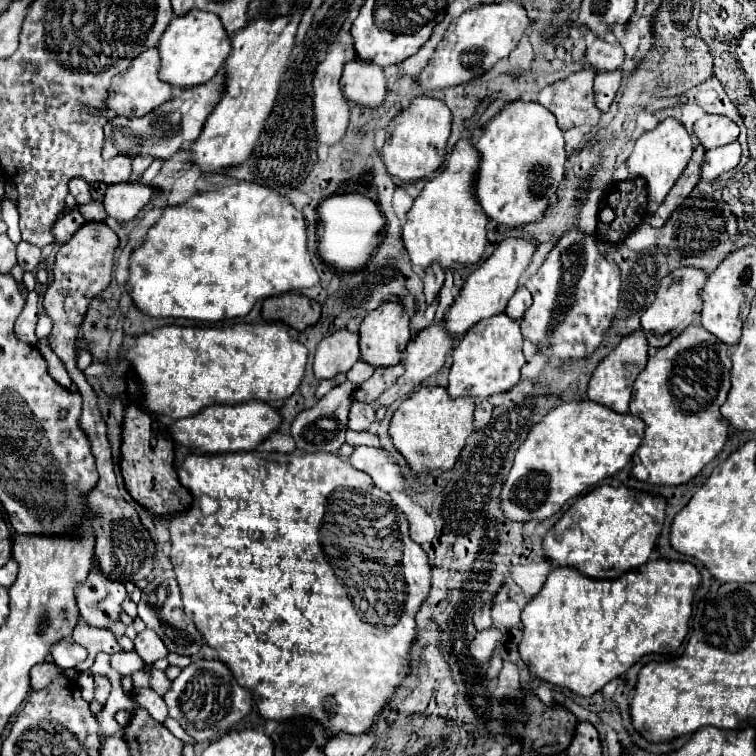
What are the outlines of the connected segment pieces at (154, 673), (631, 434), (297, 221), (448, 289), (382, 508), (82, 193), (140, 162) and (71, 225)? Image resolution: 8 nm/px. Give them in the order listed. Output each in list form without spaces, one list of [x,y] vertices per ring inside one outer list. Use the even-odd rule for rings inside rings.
[[[143,666],[141,670],[149,674],[149,686],[151,686],[157,694],[163,696],[163,694],[169,690],[169,684],[171,684],[171,682],[167,680],[167,676],[165,676],[161,670],[155,670],[153,666]]]
[[[591,400],[563,402],[537,422],[515,452],[513,466],[503,480],[501,510],[507,520],[545,520],[563,504],[591,486],[619,472],[639,448],[645,424],[631,414],[617,414]]]
[[[237,182],[217,190],[199,192],[177,206],[167,206],[163,216],[147,230],[143,244],[133,250],[125,288],[143,314],[219,322],[247,316],[261,298],[311,288],[317,282],[319,274],[307,252],[303,214],[287,196],[281,196],[271,188],[253,182]]]
[[[445,272],[445,284],[441,288],[441,296],[439,296],[439,306],[437,306],[436,317],[433,323],[440,322],[447,310],[451,308],[455,300],[455,286],[453,286],[453,272]]]
[[[253,450],[253,452],[239,452],[239,454],[215,454],[215,456],[199,456],[199,454],[189,454],[181,468],[177,470],[179,474],[179,480],[185,488],[189,488],[189,492],[193,494],[193,504],[187,512],[183,512],[181,516],[175,516],[175,518],[169,518],[169,530],[171,530],[171,562],[173,562],[173,570],[175,570],[175,576],[177,576],[177,582],[179,582],[179,588],[181,588],[181,596],[183,596],[183,606],[185,606],[185,614],[193,620],[193,624],[197,626],[197,630],[203,634],[205,642],[209,648],[213,648],[219,656],[219,660],[233,672],[235,680],[253,692],[253,700],[257,704],[257,710],[259,714],[265,718],[265,720],[289,720],[289,718],[295,718],[295,716],[307,716],[311,720],[317,720],[317,724],[325,730],[327,738],[331,736],[339,736],[339,734],[363,734],[363,732],[369,732],[371,726],[375,724],[377,716],[381,714],[383,708],[387,708],[389,700],[393,698],[395,690],[399,686],[403,686],[403,680],[405,676],[409,676],[411,672],[411,646],[417,638],[417,632],[415,632],[415,614],[419,612],[421,604],[425,602],[427,594],[429,594],[429,588],[431,588],[431,568],[429,568],[429,560],[427,560],[427,554],[423,552],[423,548],[419,544],[415,544],[411,538],[409,538],[409,524],[407,524],[407,518],[405,514],[393,504],[391,496],[383,490],[379,490],[373,480],[365,474],[365,472],[357,472],[349,462],[343,462],[339,456],[335,454],[327,454],[327,452],[317,452],[317,454],[305,454],[305,452],[291,452],[291,454],[277,454],[277,452],[259,452],[259,450]],[[207,494],[211,498],[215,498],[219,502],[219,512],[215,516],[203,516],[201,514],[201,508],[199,508],[199,498]]]
[[[77,176],[77,178],[73,178],[73,180],[69,182],[69,192],[75,196],[75,200],[77,200],[79,206],[81,206],[81,204],[87,204],[87,202],[91,200],[89,184],[87,184],[85,178],[81,178],[81,176]]]
[[[133,156],[133,172],[131,172],[131,182],[137,182],[143,172],[149,168],[149,164],[153,162],[153,156]]]
[[[77,208],[73,210],[67,210],[53,226],[53,236],[55,236],[55,242],[67,242],[71,240],[71,236],[85,224],[85,218],[77,212]]]

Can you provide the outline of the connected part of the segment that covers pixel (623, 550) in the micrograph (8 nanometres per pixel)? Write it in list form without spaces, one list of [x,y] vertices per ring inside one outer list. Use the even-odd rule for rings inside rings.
[[[605,484],[605,486],[591,490],[589,494],[581,496],[561,516],[561,520],[543,538],[543,552],[545,552],[545,558],[553,564],[553,568],[571,566],[571,568],[577,568],[579,572],[583,572],[583,576],[587,576],[587,578],[613,580],[649,560],[649,554],[653,552],[657,536],[663,528],[663,520],[665,520],[665,500],[663,498],[633,492],[625,486],[613,488],[613,486]]]

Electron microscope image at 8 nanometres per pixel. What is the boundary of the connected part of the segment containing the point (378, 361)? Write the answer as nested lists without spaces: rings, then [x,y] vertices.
[[[383,302],[377,310],[365,316],[359,328],[359,346],[361,346],[361,360],[371,364],[373,368],[389,368],[403,360],[405,346],[411,338],[409,330],[409,316],[401,304]]]

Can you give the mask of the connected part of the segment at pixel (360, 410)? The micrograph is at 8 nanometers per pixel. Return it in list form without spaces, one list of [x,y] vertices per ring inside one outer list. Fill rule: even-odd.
[[[353,402],[349,408],[349,428],[351,430],[367,430],[369,424],[375,422],[375,408],[365,402]]]

